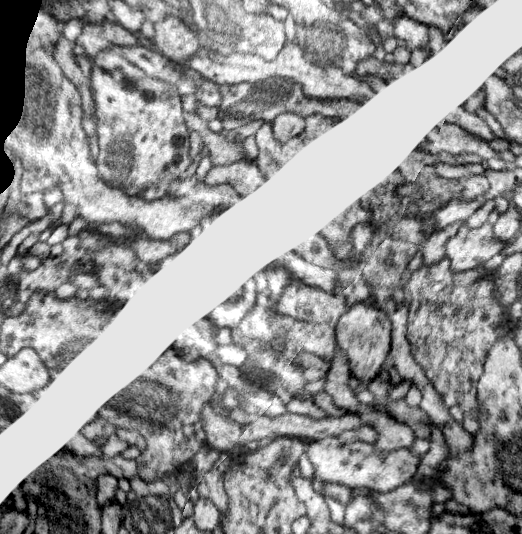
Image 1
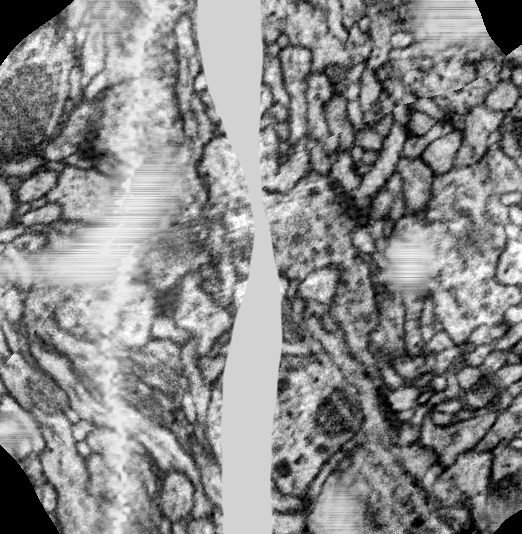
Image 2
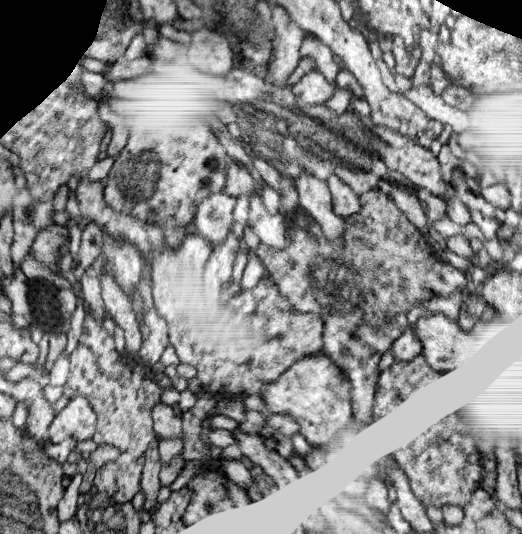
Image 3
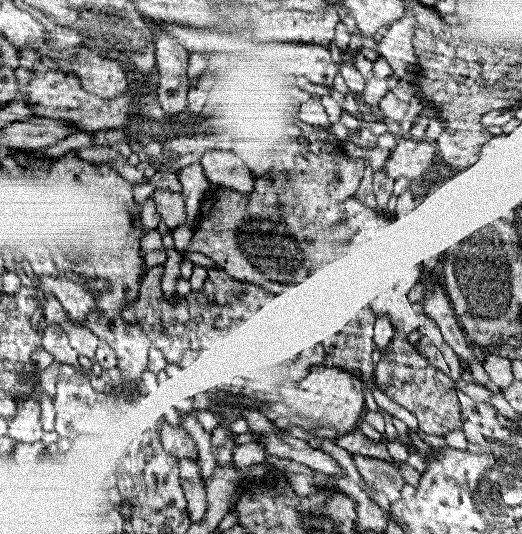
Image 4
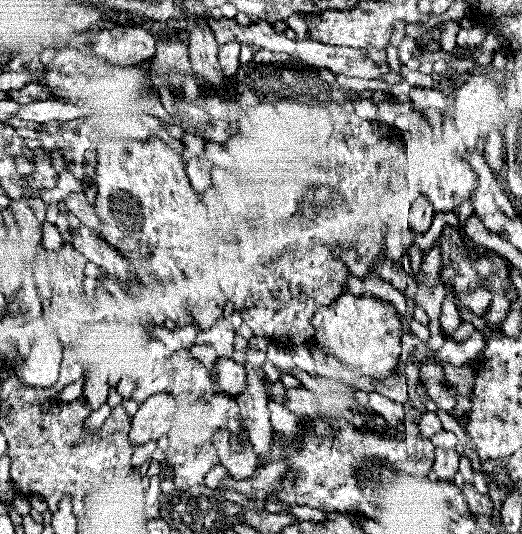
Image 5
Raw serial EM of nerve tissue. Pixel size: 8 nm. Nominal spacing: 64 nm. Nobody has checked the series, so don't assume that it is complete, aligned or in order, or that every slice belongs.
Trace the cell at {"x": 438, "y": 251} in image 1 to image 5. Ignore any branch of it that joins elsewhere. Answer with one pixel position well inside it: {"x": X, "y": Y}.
{"x": 420, "y": 215}

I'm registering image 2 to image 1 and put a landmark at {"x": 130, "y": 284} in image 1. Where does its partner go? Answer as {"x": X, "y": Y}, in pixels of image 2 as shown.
{"x": 383, "y": 284}

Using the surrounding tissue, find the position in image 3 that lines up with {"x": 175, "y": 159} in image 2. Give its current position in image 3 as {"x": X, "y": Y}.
{"x": 377, "y": 386}

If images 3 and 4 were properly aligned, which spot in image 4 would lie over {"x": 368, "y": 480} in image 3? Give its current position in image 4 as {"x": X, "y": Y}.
{"x": 379, "y": 428}

